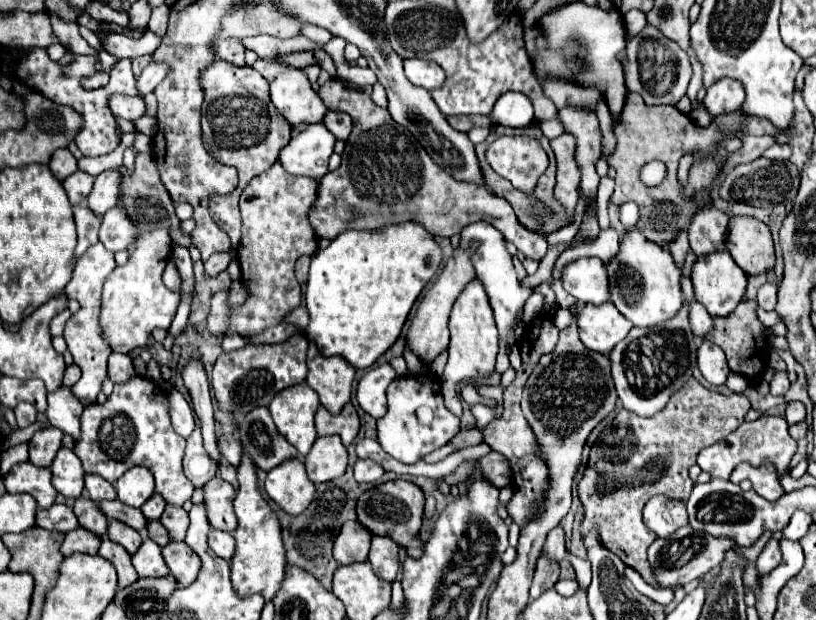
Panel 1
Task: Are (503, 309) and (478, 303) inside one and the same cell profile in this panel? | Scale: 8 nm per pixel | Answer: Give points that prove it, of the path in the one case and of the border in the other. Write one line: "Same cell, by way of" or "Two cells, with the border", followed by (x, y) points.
Two cells, with the border (476, 279), (481, 282), (489, 297), (489, 304), (491, 305), (500, 334), (500, 350), (496, 359), (494, 374)

